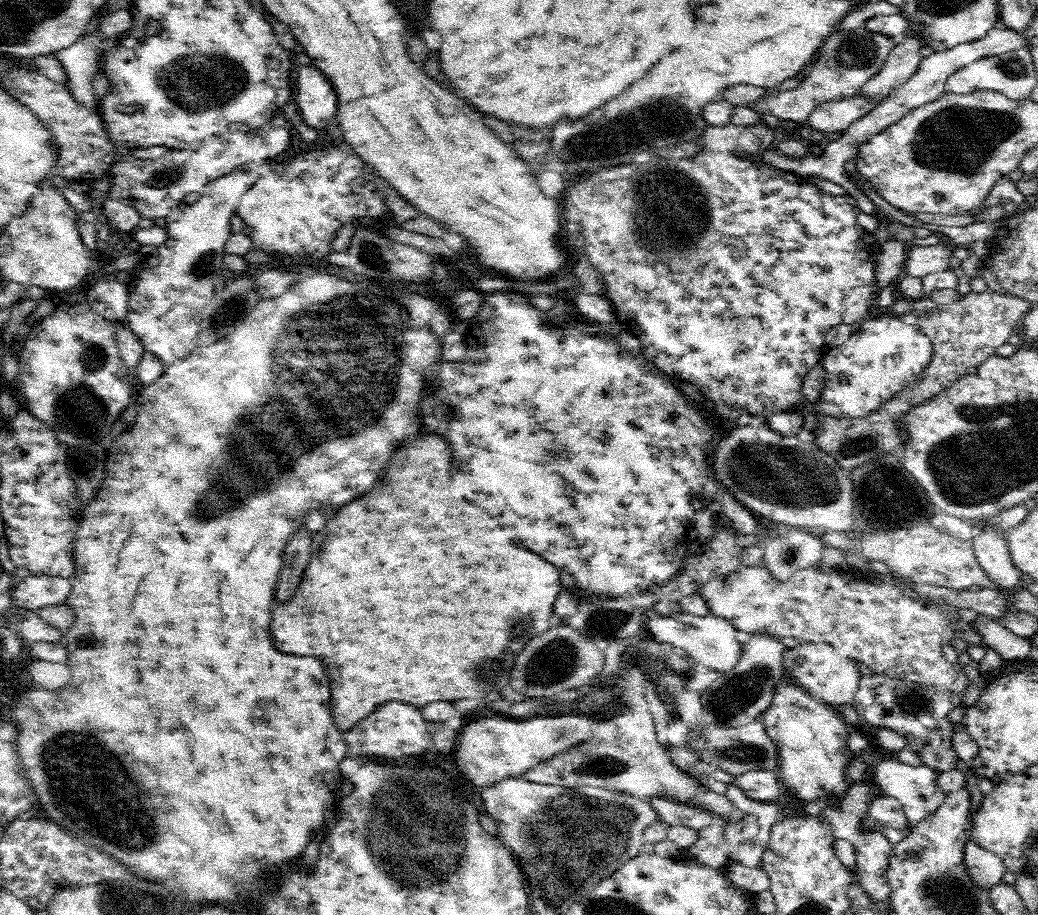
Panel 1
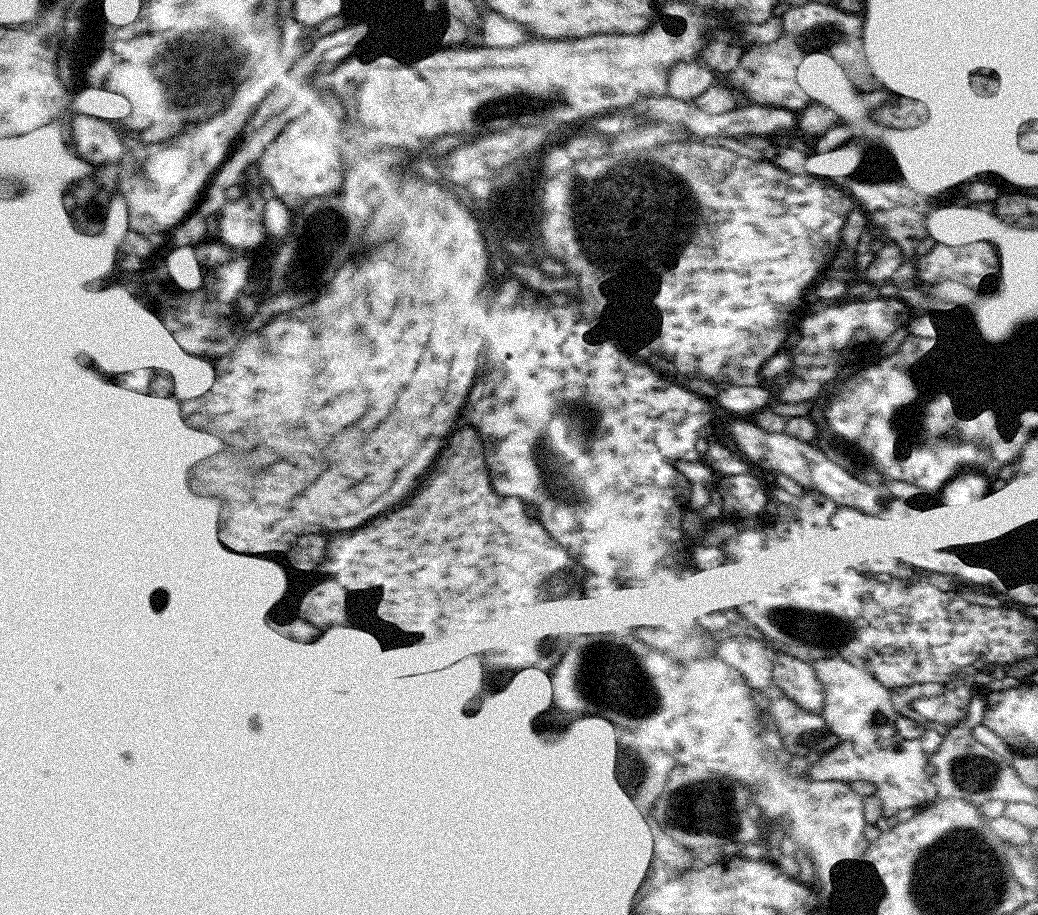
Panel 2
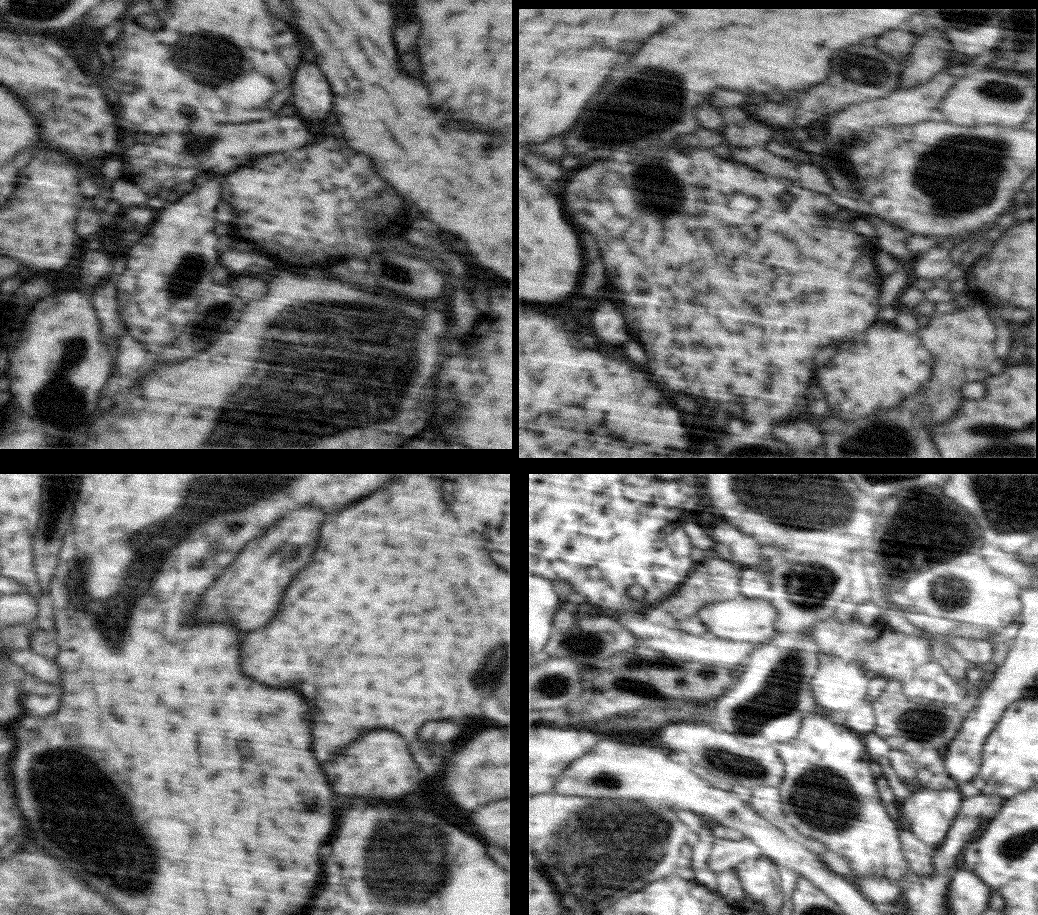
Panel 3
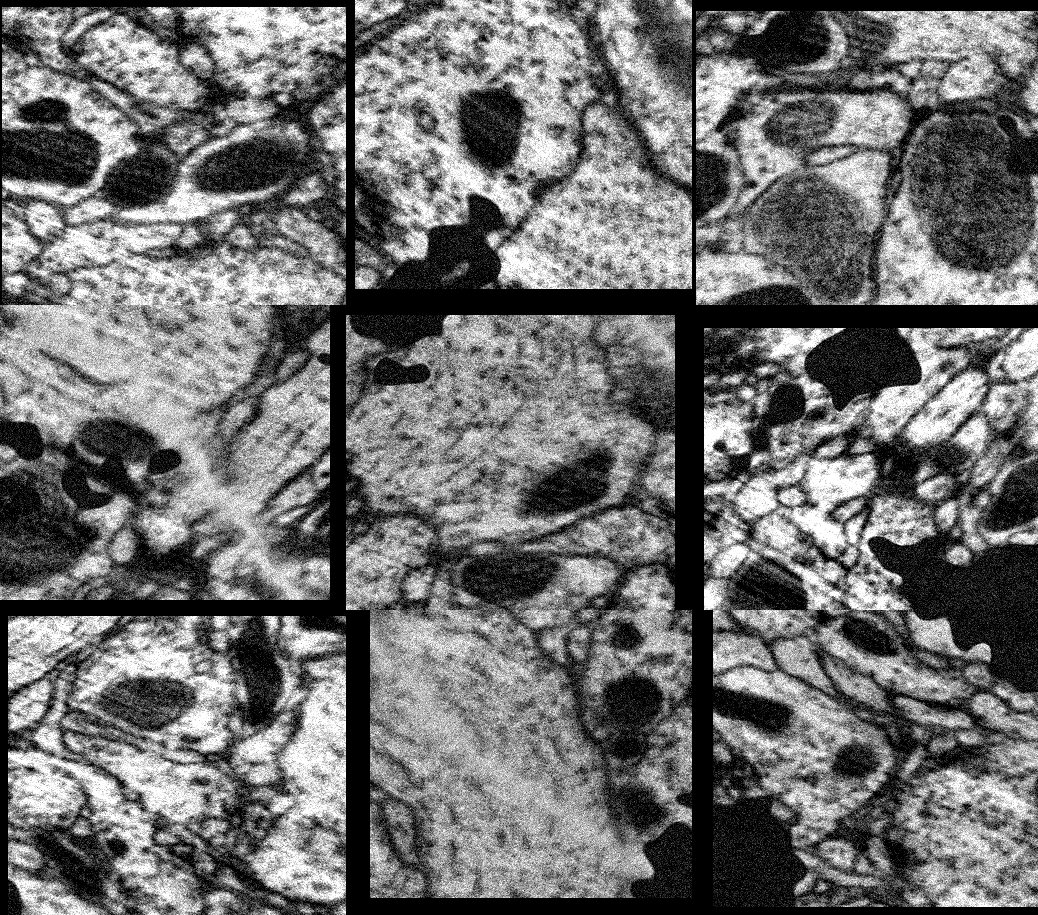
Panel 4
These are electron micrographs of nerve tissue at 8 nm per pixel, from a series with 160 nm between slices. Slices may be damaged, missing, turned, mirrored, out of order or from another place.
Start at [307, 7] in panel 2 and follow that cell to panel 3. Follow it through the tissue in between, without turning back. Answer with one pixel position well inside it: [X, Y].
[312, 94]

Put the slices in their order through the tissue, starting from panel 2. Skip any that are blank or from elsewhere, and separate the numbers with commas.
2, 4, 1, 3

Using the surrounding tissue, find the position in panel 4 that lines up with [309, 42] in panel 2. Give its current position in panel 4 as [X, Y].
[23, 728]

